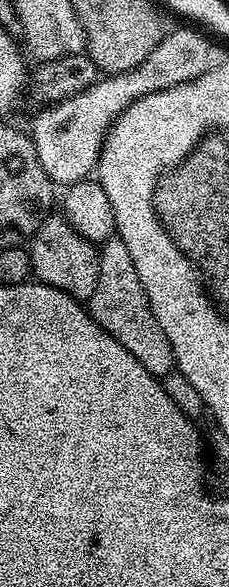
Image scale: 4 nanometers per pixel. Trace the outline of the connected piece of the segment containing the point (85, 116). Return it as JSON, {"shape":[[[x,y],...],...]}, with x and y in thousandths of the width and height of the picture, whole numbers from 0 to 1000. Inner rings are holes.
{"shape":[[[830,48],[760,49],[747,56],[738,51],[664,94],[611,107],[611,114],[555,124],[450,129],[402,148],[349,155],[349,162],[314,162],[170,184],[183,187],[148,199],[140,232],[157,264],[175,264],[175,278],[223,308],[284,319],[332,308],[380,307],[415,293],[463,225],[576,174],[629,162],[821,141],[921,116],[904,58],[882,53],[860,56],[860,48]]]}

